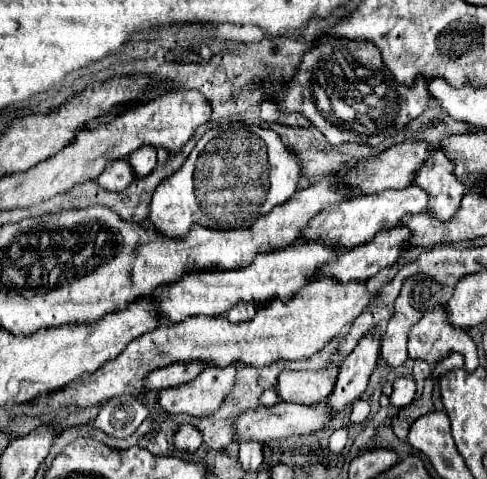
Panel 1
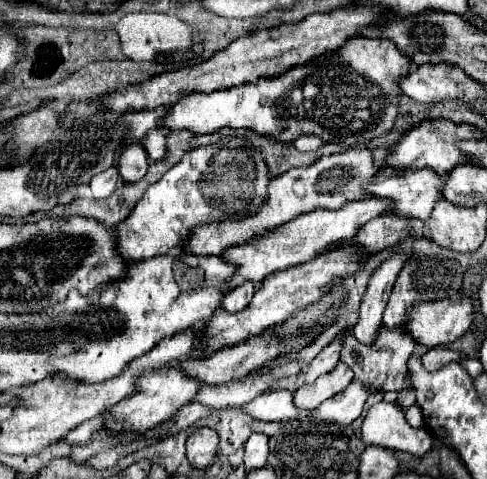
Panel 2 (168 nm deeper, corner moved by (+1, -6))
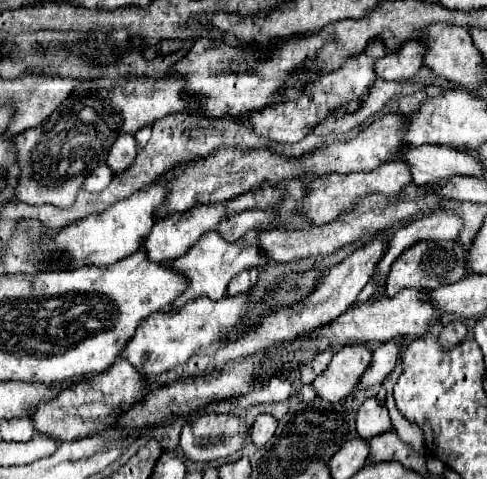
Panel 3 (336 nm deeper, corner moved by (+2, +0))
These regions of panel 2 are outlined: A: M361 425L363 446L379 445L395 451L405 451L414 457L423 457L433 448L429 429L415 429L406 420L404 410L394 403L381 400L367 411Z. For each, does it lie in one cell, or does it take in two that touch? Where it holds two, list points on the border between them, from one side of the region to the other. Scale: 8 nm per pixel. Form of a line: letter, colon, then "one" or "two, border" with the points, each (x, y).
A: one

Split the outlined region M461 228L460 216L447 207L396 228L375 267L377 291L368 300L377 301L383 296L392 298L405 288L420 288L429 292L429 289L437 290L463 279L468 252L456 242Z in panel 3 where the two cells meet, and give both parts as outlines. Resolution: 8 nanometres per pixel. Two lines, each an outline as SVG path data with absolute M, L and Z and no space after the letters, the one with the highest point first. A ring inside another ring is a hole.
M447 207L396 228L394 235L386 242L383 256L375 267L377 291L368 300L377 301L386 296L387 276L400 253L420 241L456 240L461 228L460 216Z
M456 240L420 241L400 253L393 262L385 284L386 297L395 297L405 288L420 288L429 292L443 285L457 283L466 276L467 250Z

